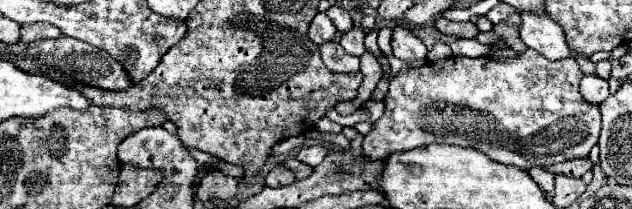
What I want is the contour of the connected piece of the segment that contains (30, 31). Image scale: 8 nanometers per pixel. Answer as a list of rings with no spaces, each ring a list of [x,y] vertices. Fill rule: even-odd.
[[[36,22],[35,24],[21,26],[21,40],[23,42],[55,38],[55,36],[61,36],[61,32],[59,32],[59,28],[55,28],[51,24]]]

